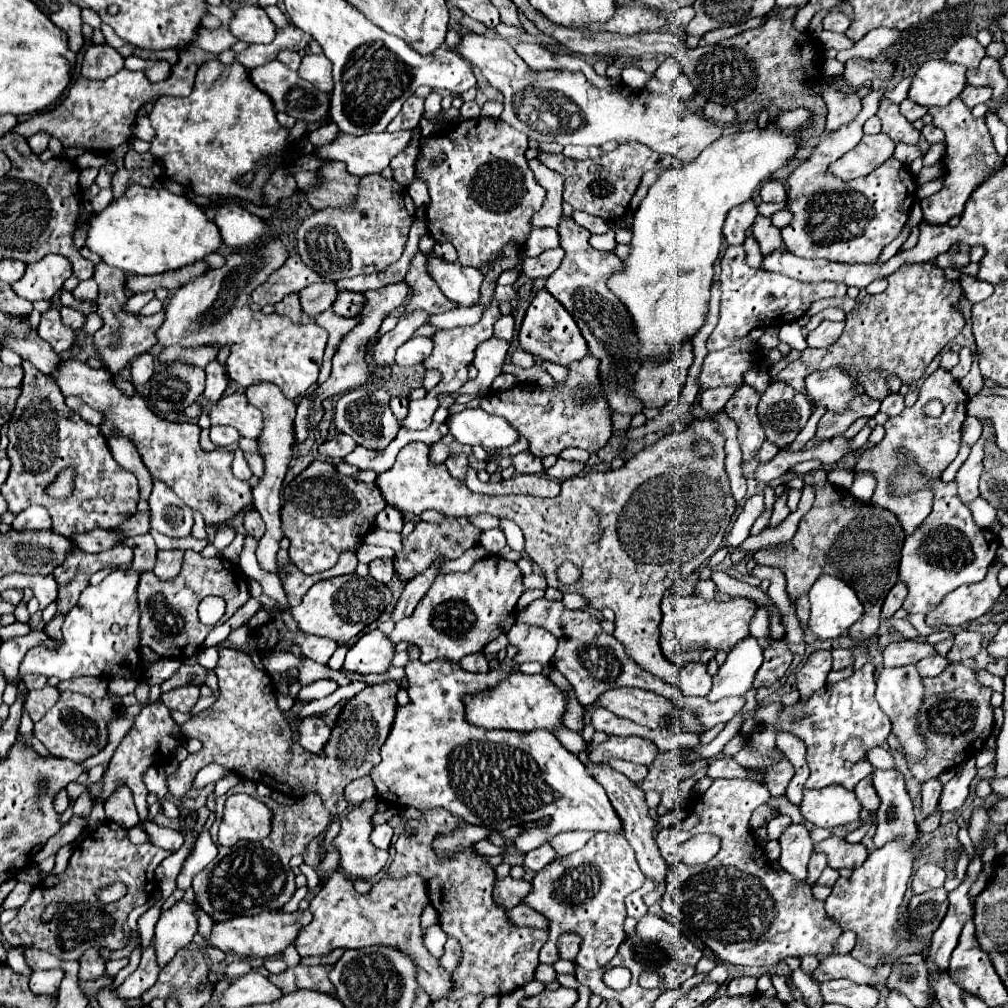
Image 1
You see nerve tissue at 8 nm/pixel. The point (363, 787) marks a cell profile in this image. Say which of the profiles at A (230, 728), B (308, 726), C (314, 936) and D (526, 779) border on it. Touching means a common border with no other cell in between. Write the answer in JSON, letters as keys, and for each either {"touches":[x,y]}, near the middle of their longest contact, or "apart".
{"A":{"touches":[346,787]},"B":"apart","C":"apart","D":{"touches":[374,785]}}

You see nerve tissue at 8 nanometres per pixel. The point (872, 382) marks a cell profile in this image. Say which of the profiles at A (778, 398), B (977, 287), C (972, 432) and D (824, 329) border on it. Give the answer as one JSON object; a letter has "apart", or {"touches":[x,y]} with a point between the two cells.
{"A":{"touches":[790,386]},"B":{"touches":[960,286]},"C":"apart","D":{"touches":[833,342]}}

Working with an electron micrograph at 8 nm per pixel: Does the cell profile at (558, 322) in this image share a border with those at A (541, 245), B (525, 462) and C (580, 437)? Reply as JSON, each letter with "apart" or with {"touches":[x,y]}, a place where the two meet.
{"A":"apart","B":"apart","C":{"touches":[577,360]}}

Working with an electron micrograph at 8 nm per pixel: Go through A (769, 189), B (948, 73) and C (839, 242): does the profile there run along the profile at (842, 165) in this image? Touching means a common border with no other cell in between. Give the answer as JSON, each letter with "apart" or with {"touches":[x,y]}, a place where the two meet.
{"A":"apart","B":"apart","C":{"touches":[857,176]}}

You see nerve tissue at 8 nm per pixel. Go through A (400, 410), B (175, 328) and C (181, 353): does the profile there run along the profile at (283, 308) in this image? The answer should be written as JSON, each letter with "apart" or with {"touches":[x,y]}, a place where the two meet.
{"A":"apart","B":{"touches":[292,319]},"C":"apart"}

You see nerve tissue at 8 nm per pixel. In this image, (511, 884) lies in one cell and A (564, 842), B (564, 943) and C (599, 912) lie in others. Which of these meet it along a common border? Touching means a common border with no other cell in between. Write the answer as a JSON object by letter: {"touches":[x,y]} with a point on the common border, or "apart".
{"A":"apart","B":"apart","C":{"touches":[530,891]}}

